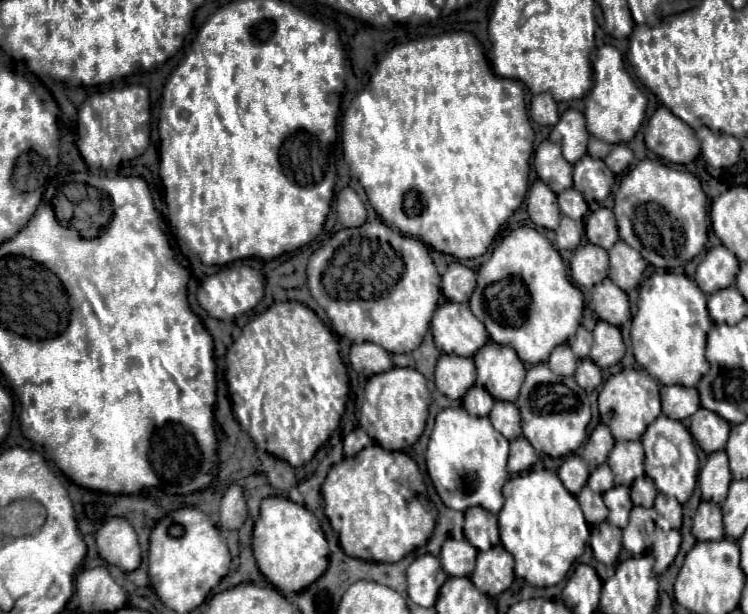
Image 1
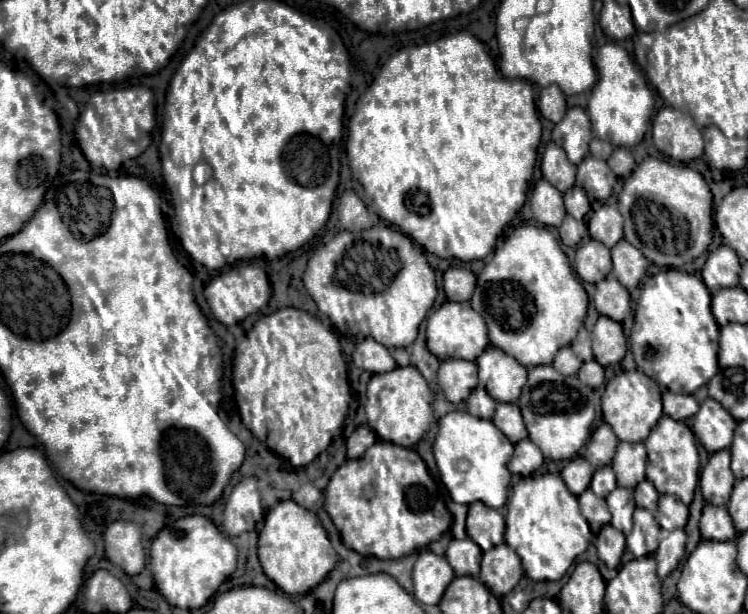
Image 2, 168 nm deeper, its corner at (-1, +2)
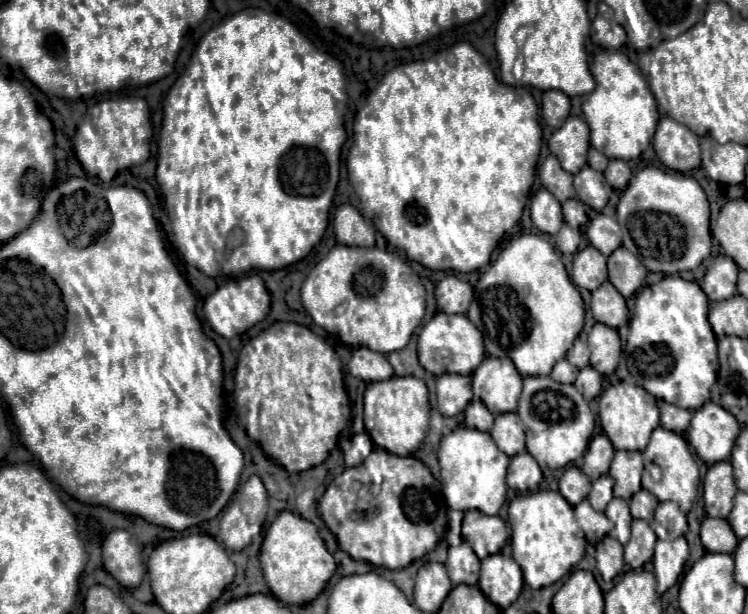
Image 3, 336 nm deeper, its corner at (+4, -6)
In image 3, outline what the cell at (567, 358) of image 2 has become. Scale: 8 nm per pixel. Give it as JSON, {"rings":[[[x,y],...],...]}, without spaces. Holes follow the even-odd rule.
{"rings":[[[562,359],[562,361],[558,361],[558,363],[554,365],[550,377],[556,379],[558,383],[574,383],[574,379],[576,379],[576,369],[574,369],[566,359]]]}

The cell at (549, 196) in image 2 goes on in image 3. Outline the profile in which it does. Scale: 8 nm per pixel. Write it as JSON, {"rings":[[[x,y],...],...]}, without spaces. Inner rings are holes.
{"rings":[[[540,189],[530,203],[530,215],[532,215],[532,223],[548,235],[558,233],[560,225],[562,225],[562,211],[560,211],[560,203],[558,199],[552,199],[552,195],[548,195],[548,191]]]}

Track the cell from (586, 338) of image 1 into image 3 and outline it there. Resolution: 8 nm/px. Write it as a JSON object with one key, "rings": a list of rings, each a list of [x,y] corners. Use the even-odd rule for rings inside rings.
{"rings":[[[576,339],[576,343],[572,345],[572,349],[566,353],[566,359],[576,367],[576,369],[584,369],[588,367],[588,345],[580,339]]]}

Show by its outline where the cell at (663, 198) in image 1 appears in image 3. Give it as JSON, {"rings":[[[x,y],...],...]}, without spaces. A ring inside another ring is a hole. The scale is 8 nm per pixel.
{"rings":[[[658,167],[640,169],[622,191],[616,215],[622,231],[622,245],[630,251],[632,239],[636,247],[632,253],[650,271],[666,275],[692,271],[710,255],[710,207],[704,189],[690,175]]]}

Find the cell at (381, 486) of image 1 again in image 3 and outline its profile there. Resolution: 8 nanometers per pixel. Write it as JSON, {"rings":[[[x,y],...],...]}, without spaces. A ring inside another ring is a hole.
{"rings":[[[374,449],[366,463],[340,473],[318,501],[318,513],[336,535],[342,551],[352,559],[388,569],[402,569],[430,553],[446,533],[446,505],[430,469],[414,457],[398,457],[384,449]]]}

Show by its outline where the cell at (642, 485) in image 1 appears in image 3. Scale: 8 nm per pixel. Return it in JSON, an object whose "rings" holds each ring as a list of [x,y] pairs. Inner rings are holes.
{"rings":[[[640,489],[640,491],[638,491],[636,495],[632,495],[632,499],[630,499],[630,511],[632,511],[632,517],[634,517],[634,519],[652,521],[656,505],[658,505],[658,499],[656,499],[650,491]]]}

